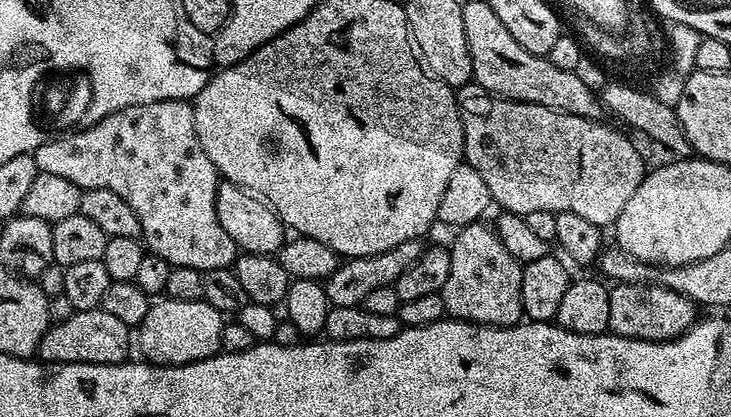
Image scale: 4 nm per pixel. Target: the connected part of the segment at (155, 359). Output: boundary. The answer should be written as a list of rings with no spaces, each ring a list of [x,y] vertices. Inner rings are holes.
[[[167,298],[157,299],[149,303],[146,318],[142,318],[138,329],[140,335],[140,352],[150,364],[189,364],[205,360],[221,351],[220,339],[226,320],[214,306],[204,299],[194,302],[182,302]]]

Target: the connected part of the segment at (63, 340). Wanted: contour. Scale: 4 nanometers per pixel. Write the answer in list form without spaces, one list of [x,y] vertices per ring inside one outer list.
[[[91,308],[75,312],[70,319],[61,324],[52,324],[44,331],[40,340],[38,356],[41,361],[49,364],[123,364],[129,359],[128,336],[130,330],[118,318],[106,314],[101,308]]]

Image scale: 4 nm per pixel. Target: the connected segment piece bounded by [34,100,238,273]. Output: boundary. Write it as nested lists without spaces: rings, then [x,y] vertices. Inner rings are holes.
[[[163,100],[146,102],[118,110],[102,118],[94,126],[73,130],[65,135],[49,138],[34,153],[36,166],[46,174],[59,174],[70,178],[74,186],[85,188],[105,188],[126,198],[126,202],[138,214],[142,243],[149,253],[164,258],[171,267],[190,266],[199,272],[209,272],[219,268],[232,268],[236,263],[236,244],[222,230],[216,209],[216,185],[218,173],[214,162],[206,158],[206,150],[196,137],[194,130],[194,110],[187,100]]]

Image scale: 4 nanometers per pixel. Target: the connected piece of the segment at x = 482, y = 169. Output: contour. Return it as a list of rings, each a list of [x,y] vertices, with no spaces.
[[[469,82],[459,89],[458,103],[462,126],[464,127],[464,160],[470,166],[474,166],[474,170],[478,170],[478,175],[485,180],[487,188],[490,189],[493,201],[497,205],[501,204],[501,209],[504,212],[513,212],[515,216],[534,214],[534,210],[550,210],[554,213],[569,212],[570,214],[578,214],[582,218],[586,218],[586,222],[594,222],[601,226],[607,226],[607,224],[612,226],[615,225],[618,214],[622,214],[622,206],[626,206],[626,202],[630,202],[630,197],[634,195],[634,190],[638,190],[638,186],[646,175],[646,167],[644,168],[644,160],[640,157],[639,150],[619,132],[619,130],[621,131],[619,127],[616,127],[617,129],[611,128],[610,125],[603,124],[603,119],[591,120],[578,114],[555,112],[553,108],[547,108],[546,106],[527,104],[517,100],[502,100],[499,96],[485,92],[475,82]]]

